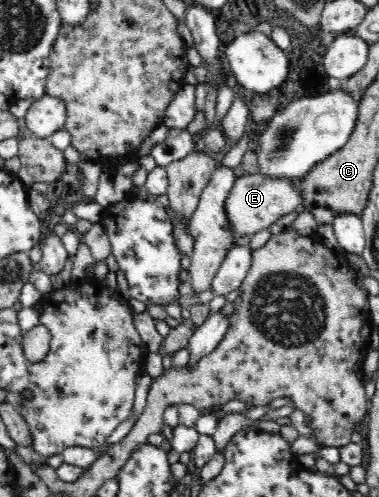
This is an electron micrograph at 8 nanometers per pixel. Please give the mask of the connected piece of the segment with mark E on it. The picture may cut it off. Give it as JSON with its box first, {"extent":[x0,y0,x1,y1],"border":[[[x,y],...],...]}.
{"extent":[223,174,302,239],"border":[[[246,174],[235,178],[227,197],[224,199],[223,205],[225,215],[227,215],[227,224],[229,224],[229,232],[232,239],[251,238],[256,233],[268,229],[273,223],[287,213],[291,213],[295,207],[302,203],[300,193],[294,190],[294,184],[284,179],[269,179],[260,174]]]}

